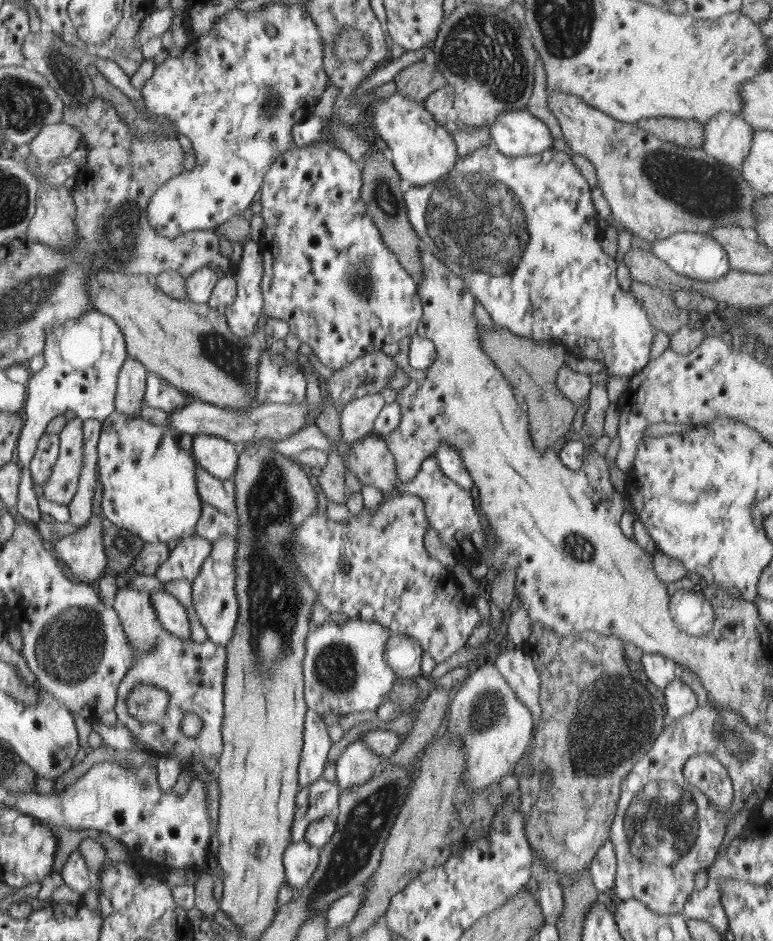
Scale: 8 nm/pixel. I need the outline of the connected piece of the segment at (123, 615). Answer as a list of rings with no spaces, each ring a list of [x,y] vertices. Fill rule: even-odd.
[[[131,585],[119,588],[115,593],[112,606],[119,613],[119,619],[129,638],[129,643],[137,652],[136,663],[129,668],[128,675],[119,684],[116,715],[118,722],[126,726],[134,742],[157,756],[174,756],[180,764],[202,762],[210,758],[217,760],[223,752],[223,698],[226,694],[227,649],[215,642],[206,640],[201,643],[182,640],[165,629],[159,620],[158,612],[153,607],[151,594],[138,591]],[[137,684],[151,684],[167,692],[169,703],[164,720],[154,724],[142,724],[128,710],[129,694]],[[196,715],[202,721],[202,732],[194,738],[184,736],[180,724],[184,717]]]

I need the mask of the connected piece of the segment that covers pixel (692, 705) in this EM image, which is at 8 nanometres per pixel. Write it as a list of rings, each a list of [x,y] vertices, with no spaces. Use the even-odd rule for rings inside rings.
[[[680,678],[674,679],[668,686],[665,686],[663,693],[666,700],[666,710],[671,721],[680,720],[698,707],[696,694],[688,685],[680,681]]]

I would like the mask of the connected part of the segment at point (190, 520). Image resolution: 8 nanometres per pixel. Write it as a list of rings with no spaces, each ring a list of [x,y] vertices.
[[[114,411],[102,423],[102,428],[99,434],[99,441],[97,444],[97,471],[98,480],[102,484],[102,512],[107,519],[108,524],[112,524],[120,529],[124,529],[136,536],[140,537],[146,543],[167,543],[170,540],[176,540],[182,536],[194,533],[196,524],[199,523],[200,515],[203,512],[203,502],[200,500],[198,493],[198,480],[196,478],[196,459],[191,450],[186,450],[179,446],[178,439],[172,436],[169,426],[156,425],[148,422],[142,417],[129,417],[123,412]]]

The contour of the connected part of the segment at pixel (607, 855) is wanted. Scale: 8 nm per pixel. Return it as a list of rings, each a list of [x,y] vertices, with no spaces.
[[[608,840],[599,848],[595,859],[589,868],[593,885],[604,898],[611,897],[611,891],[615,886],[617,872],[617,860],[613,842]]]

